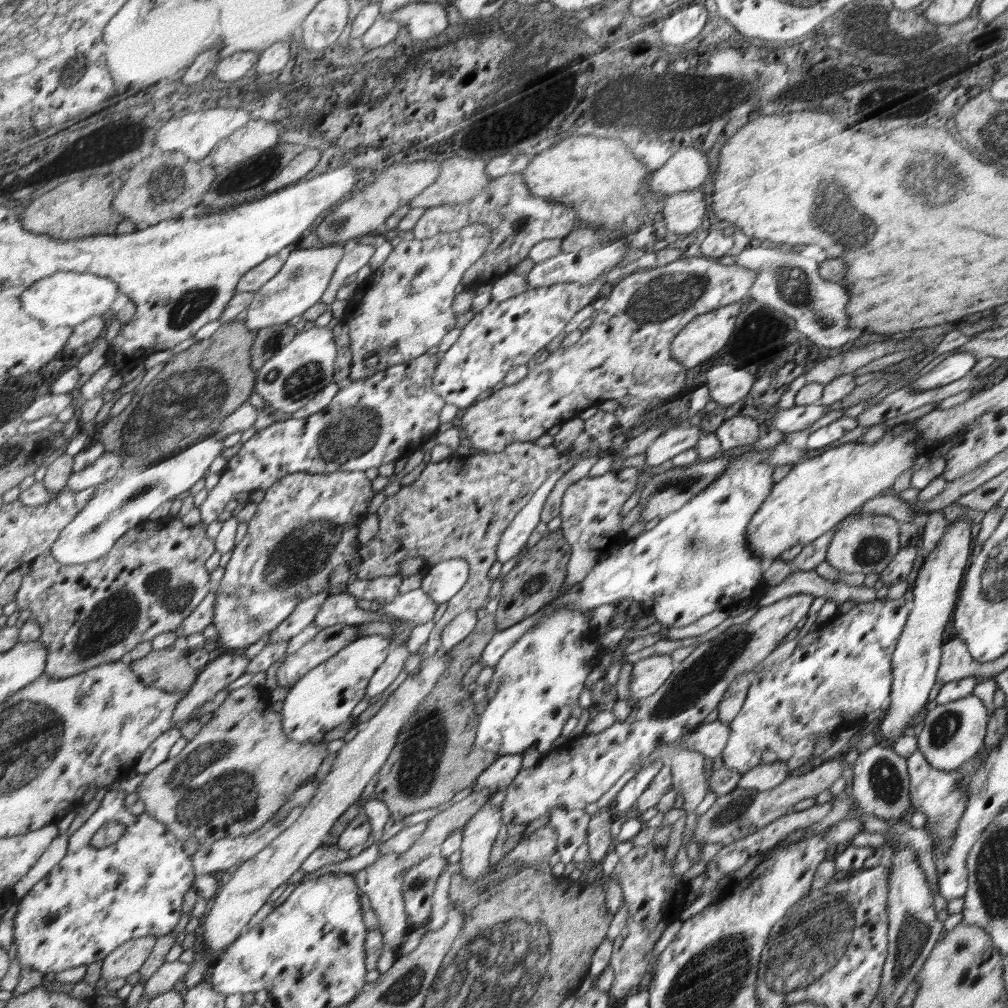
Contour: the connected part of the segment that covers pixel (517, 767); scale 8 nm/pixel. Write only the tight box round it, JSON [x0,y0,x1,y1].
[472,753,523,794]

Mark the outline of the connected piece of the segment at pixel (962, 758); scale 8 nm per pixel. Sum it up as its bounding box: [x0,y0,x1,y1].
[916,694,988,771]

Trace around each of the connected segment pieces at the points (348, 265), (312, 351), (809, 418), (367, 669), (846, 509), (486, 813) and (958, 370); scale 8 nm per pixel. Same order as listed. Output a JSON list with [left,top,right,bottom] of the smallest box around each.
[[321,245,375,306],[257,327,337,413],[771,402,829,433],[282,636,394,743],[749,431,918,565],[457,803,502,880],[910,351,978,391]]

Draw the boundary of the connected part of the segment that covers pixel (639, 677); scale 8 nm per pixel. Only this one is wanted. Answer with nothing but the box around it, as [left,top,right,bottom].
[628,654,674,701]

